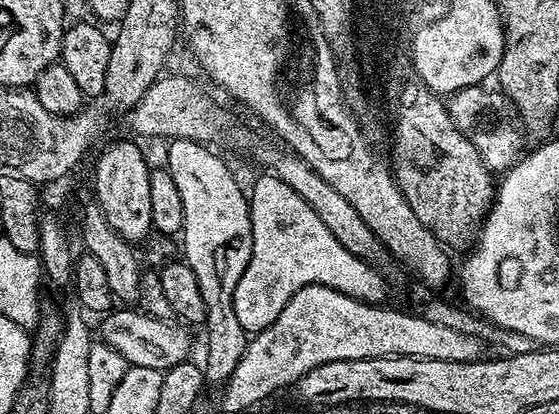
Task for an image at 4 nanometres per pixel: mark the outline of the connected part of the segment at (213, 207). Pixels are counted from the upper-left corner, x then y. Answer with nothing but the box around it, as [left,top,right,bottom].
[166,138,251,384]

